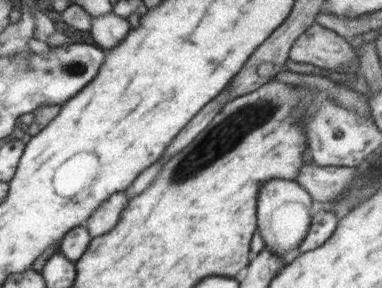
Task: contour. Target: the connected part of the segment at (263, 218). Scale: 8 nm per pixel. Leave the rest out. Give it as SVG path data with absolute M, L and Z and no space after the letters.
M275 179L266 181L257 198L257 230L264 240L266 250L284 258L288 252L300 247L311 225L315 202L310 193L296 181Z

